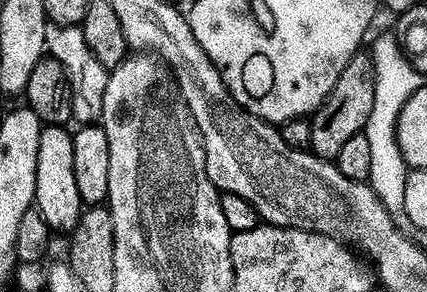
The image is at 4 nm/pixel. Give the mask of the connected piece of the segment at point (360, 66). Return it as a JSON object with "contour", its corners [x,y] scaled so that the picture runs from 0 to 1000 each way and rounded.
{"contour":[[[838,175],[820,202],[820,219],[796,253],[787,295],[763,325],[763,342],[724,401],[731,473],[724,517],[747,534],[752,548],[789,551],[796,514],[824,459],[850,449],[862,418],[862,390],[871,390],[871,336],[881,308],[876,264],[876,212],[855,175]]]}

